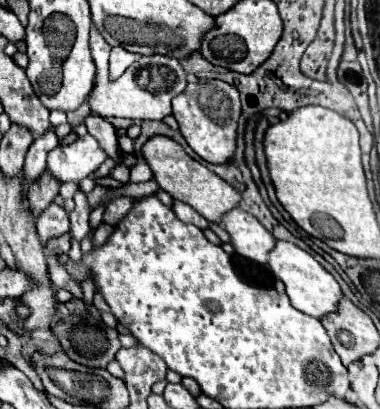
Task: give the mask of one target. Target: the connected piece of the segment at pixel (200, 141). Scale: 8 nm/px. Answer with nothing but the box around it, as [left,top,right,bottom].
[172,78,240,164]

